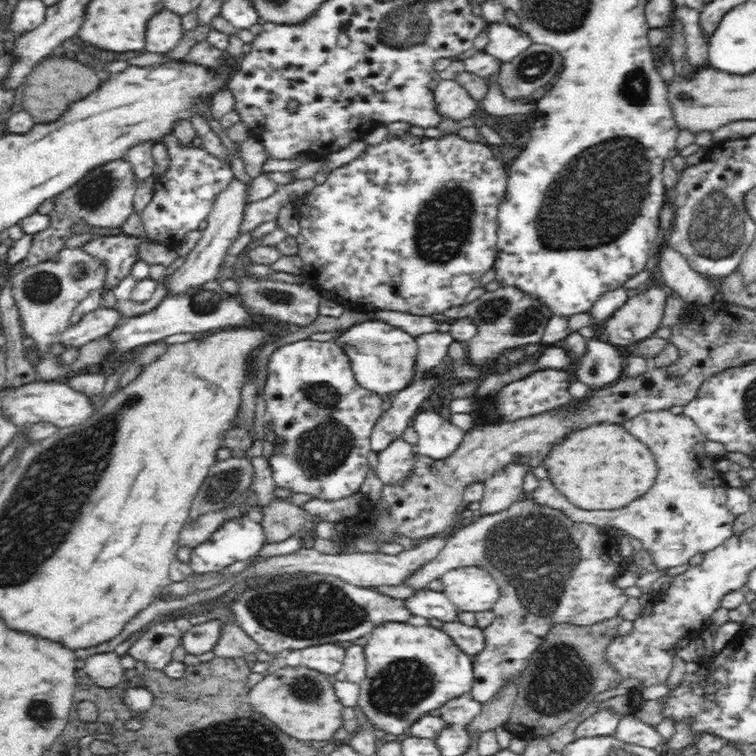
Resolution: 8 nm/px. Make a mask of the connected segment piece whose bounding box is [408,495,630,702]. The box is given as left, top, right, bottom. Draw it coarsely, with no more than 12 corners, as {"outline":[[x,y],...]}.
{"outline":[[529,495],[462,526],[408,584],[502,589],[470,696],[518,684],[554,626],[630,597],[617,536]]}

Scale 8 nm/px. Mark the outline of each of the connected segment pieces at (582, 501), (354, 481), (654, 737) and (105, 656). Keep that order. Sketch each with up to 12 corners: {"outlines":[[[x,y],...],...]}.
{"outlines":[[[598,424],[543,463],[570,504],[610,511],[658,478],[648,444]],[[337,341],[276,348],[277,486],[358,491],[386,397]],[[629,713],[616,736],[648,749],[666,747],[655,727]],[[113,652],[88,657],[83,670],[95,686],[118,686],[125,677]]]}

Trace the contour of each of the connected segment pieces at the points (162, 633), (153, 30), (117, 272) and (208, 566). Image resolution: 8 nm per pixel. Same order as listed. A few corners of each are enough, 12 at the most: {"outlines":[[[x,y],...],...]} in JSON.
{"outlines":[[[174,621],[151,626],[126,654],[164,670],[179,645]],[[164,10],[146,32],[145,53],[168,56],[188,30]],[[129,235],[99,236],[83,247],[109,265],[106,289],[138,260]],[[244,516],[194,547],[194,572],[216,574],[258,556],[262,524]]]}

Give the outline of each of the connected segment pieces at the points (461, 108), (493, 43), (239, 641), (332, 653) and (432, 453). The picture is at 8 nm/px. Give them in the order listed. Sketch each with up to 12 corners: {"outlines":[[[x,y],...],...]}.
{"outlines":[[[441,79],[434,92],[447,118],[472,116],[477,102],[456,79]],[[489,24],[484,52],[501,64],[532,44],[507,24]],[[220,622],[212,654],[252,658],[257,649],[234,622]],[[346,645],[312,646],[300,664],[333,676],[342,669]],[[432,409],[418,413],[414,450],[432,460],[454,454],[467,433]]]}

